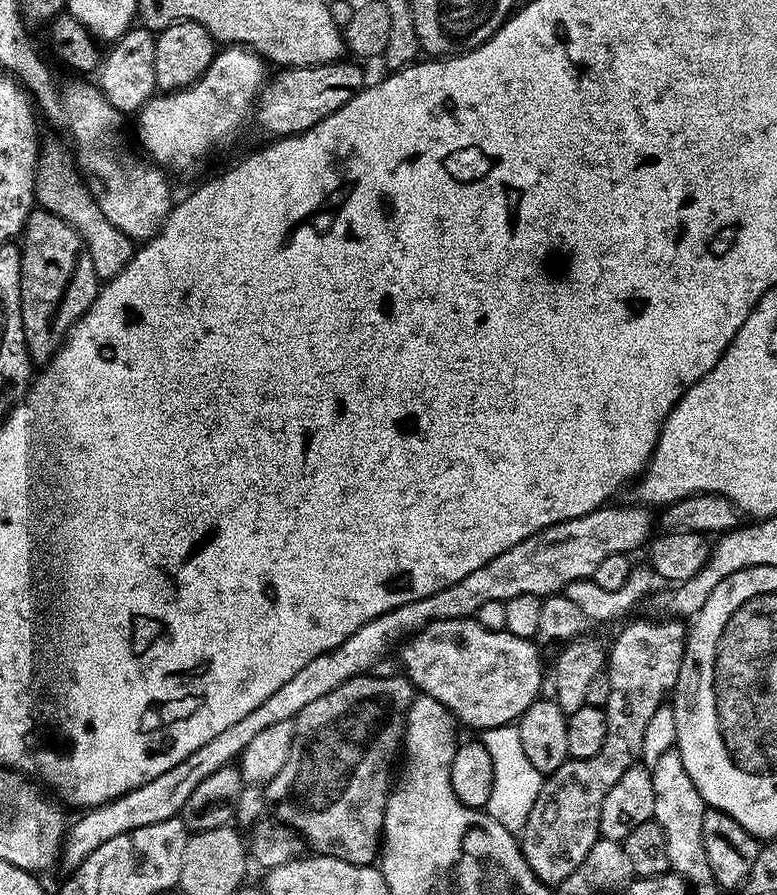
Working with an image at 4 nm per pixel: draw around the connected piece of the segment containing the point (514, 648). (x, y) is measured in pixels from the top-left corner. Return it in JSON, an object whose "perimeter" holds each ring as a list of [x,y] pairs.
{"perimeter":[[[463,616],[457,620],[432,620],[424,628],[420,629],[419,632],[407,637],[403,641],[402,647],[399,649],[400,660],[404,663],[403,671],[406,673],[409,680],[412,681],[413,685],[423,695],[434,698],[441,704],[444,708],[448,709],[452,713],[453,717],[461,725],[469,724],[472,728],[477,728],[477,730],[483,730],[486,728],[493,728],[494,726],[502,726],[503,724],[510,724],[516,721],[519,721],[520,715],[523,714],[529,706],[534,703],[535,700],[541,695],[540,692],[540,683],[545,683],[546,672],[540,669],[540,652],[535,648],[535,643],[532,640],[523,640],[518,638],[514,634],[509,632],[495,632],[494,630],[486,630],[486,626],[479,624],[475,618],[469,618]]]}

